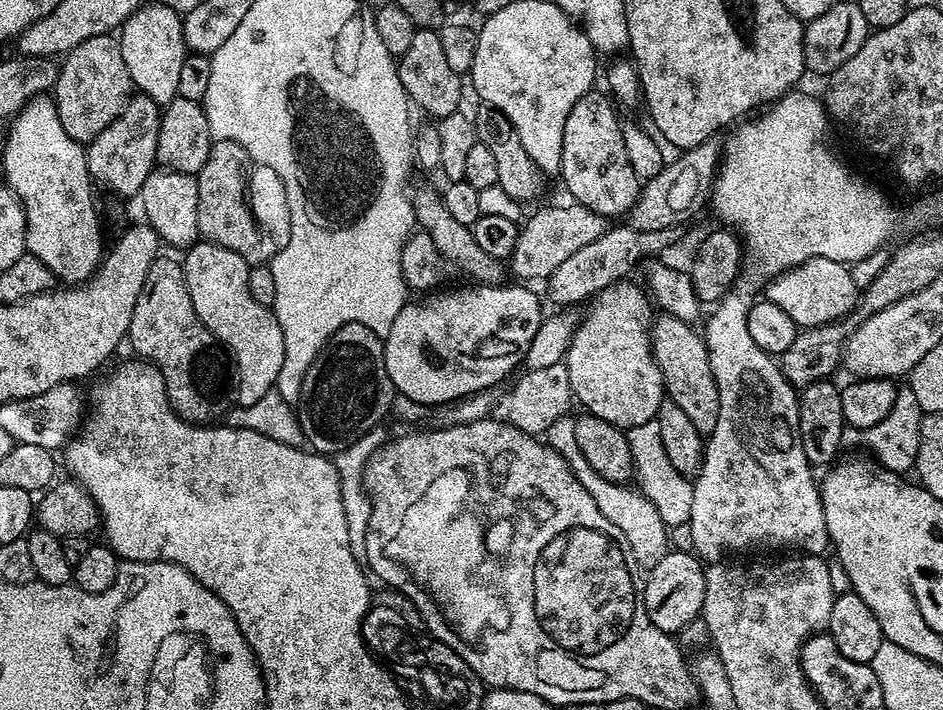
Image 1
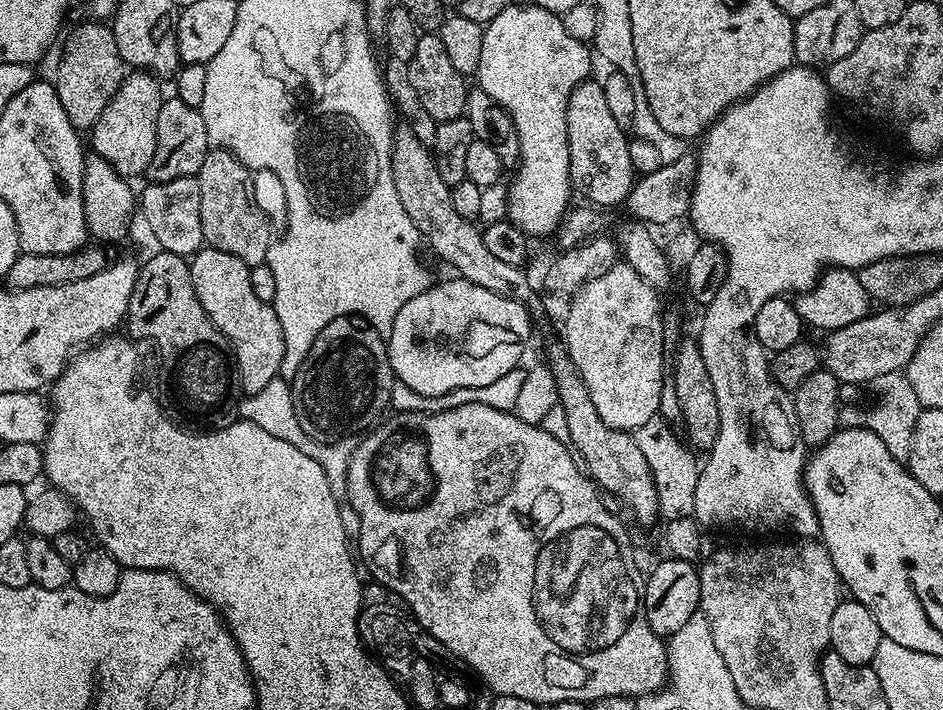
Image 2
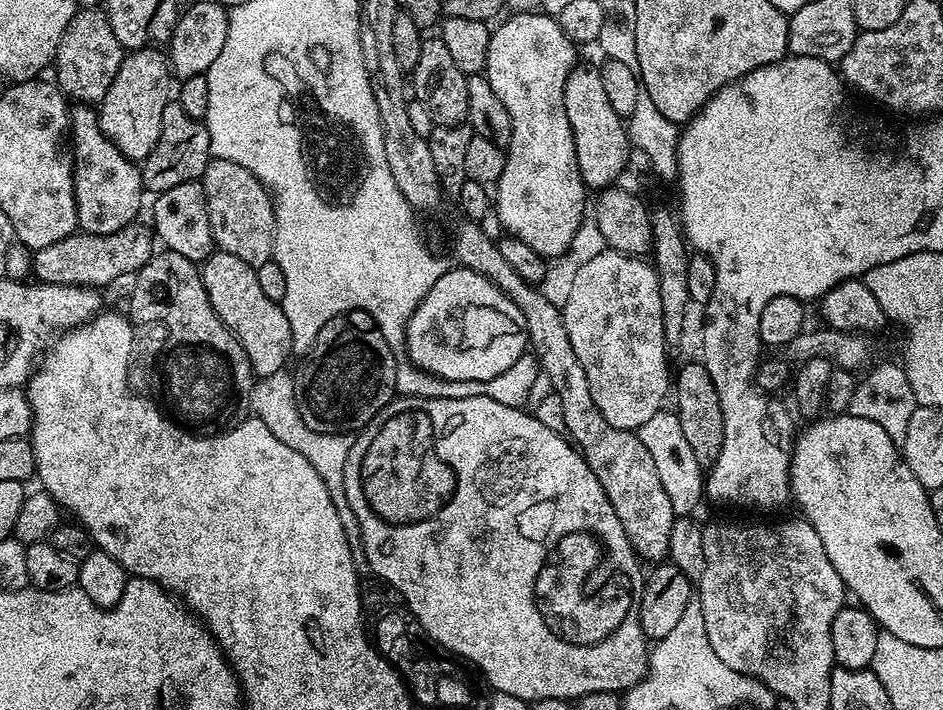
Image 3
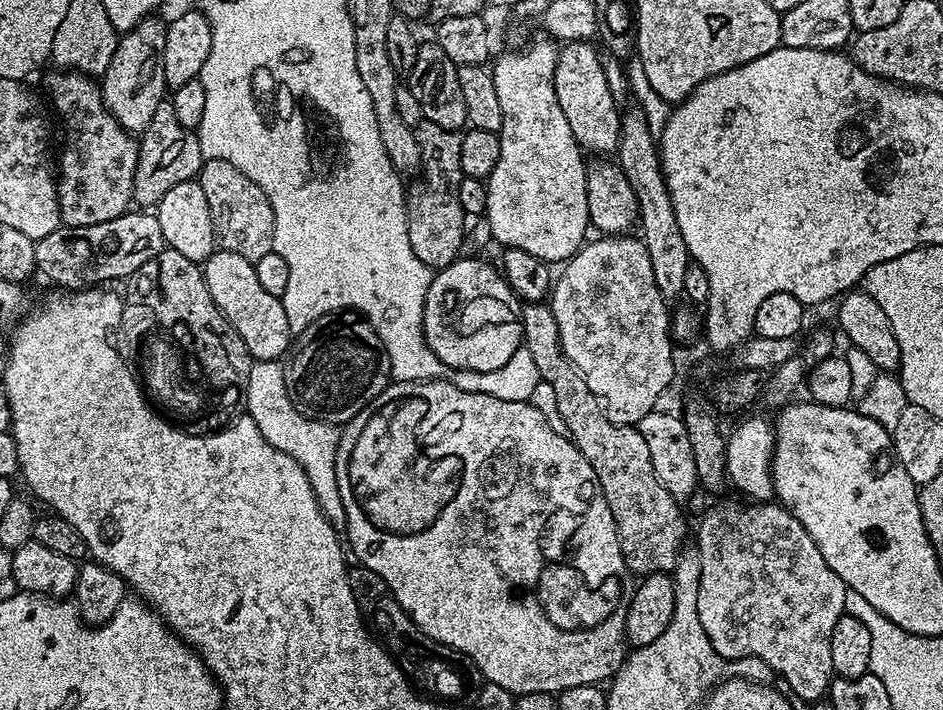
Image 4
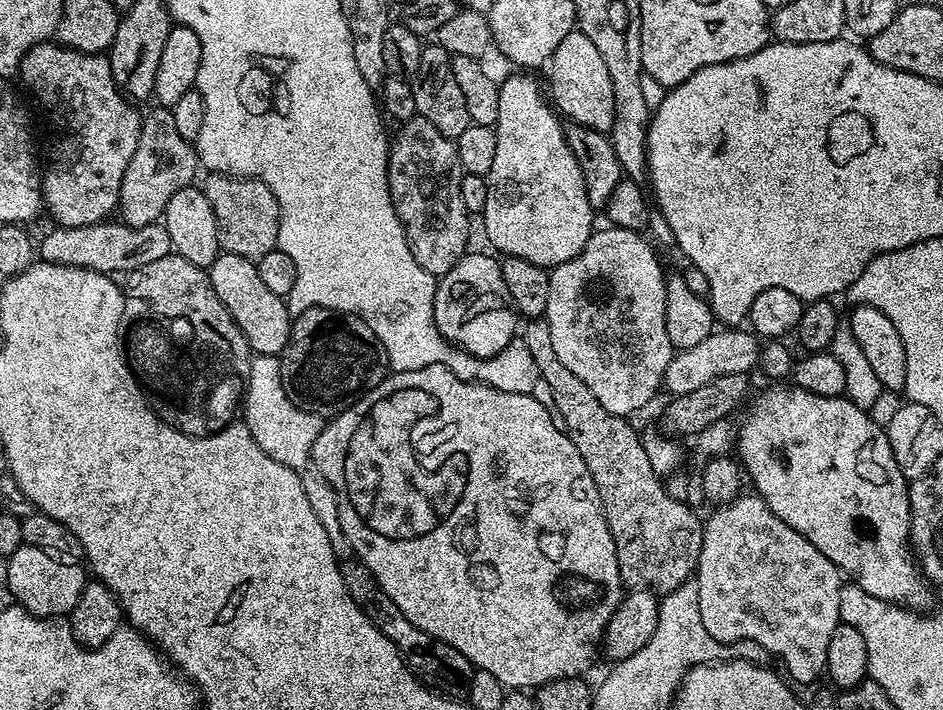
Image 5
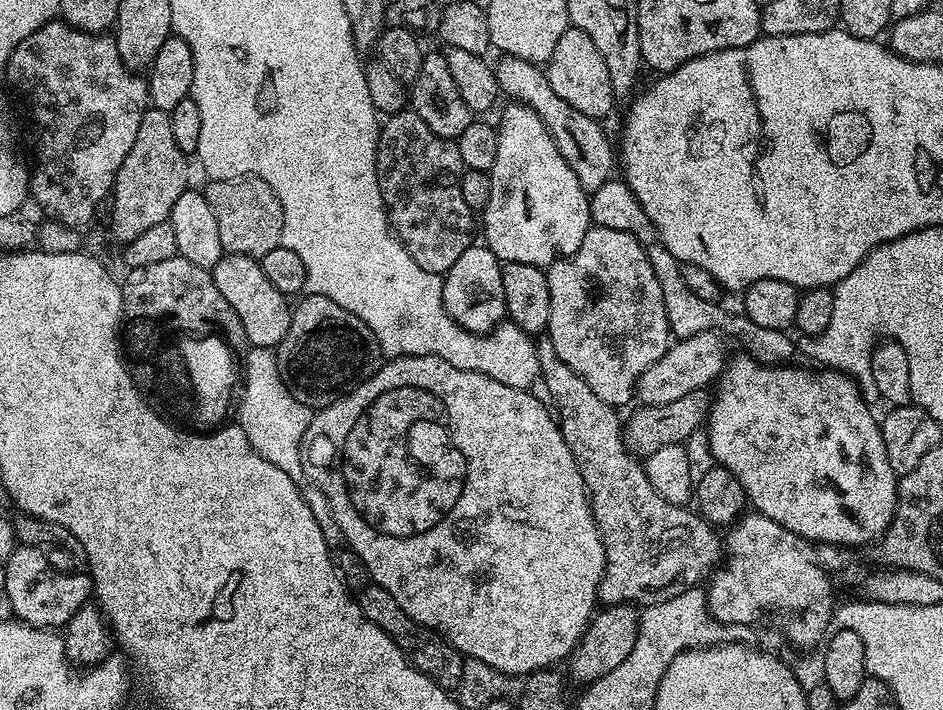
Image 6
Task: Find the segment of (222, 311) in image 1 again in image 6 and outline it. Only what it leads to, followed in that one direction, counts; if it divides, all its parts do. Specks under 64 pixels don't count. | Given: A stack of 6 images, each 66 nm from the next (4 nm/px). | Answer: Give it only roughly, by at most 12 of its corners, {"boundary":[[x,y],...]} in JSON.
{"boundary":[[226,254],[214,286],[249,345],[275,349],[292,308],[254,256]]}

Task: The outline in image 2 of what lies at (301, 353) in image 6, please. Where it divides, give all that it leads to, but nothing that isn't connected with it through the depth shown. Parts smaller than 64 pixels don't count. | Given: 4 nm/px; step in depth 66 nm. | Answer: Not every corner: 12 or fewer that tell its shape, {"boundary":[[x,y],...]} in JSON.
{"boundary":[[334,318],[290,383],[310,438],[355,437],[385,415],[385,337]]}

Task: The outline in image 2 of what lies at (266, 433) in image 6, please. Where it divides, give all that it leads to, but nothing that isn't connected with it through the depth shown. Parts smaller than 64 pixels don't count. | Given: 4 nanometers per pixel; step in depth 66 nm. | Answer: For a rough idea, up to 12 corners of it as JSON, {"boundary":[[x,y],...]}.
{"boundary":[[270,381],[238,404],[241,420],[310,454],[341,504],[342,530],[359,537],[348,503],[357,441],[319,444],[294,414],[291,383]]}

